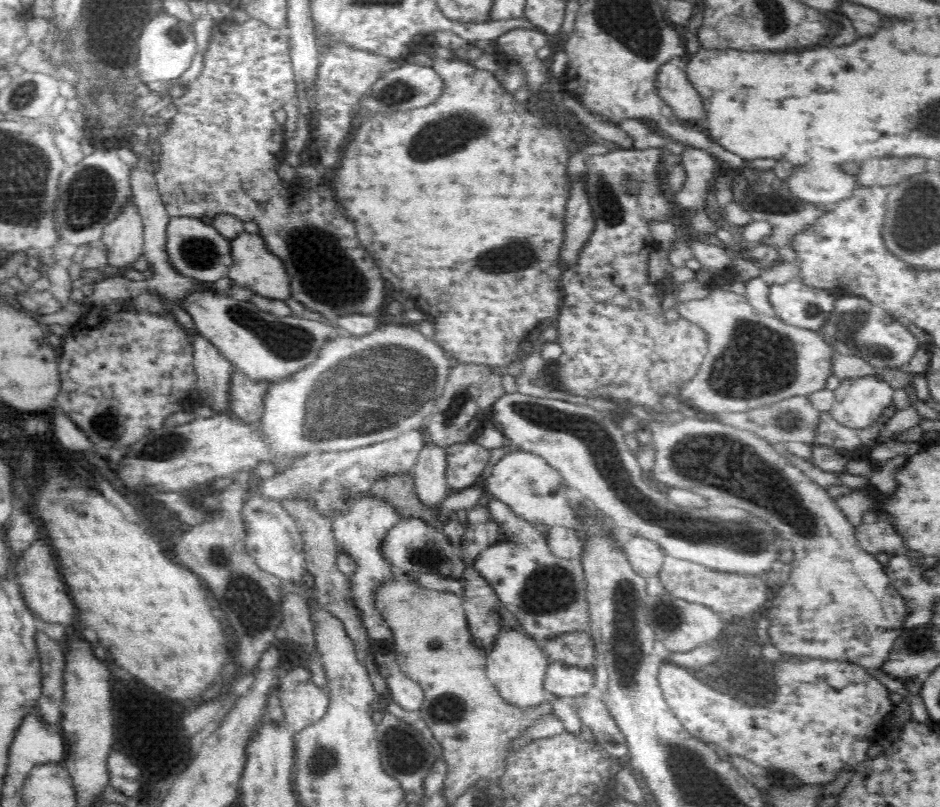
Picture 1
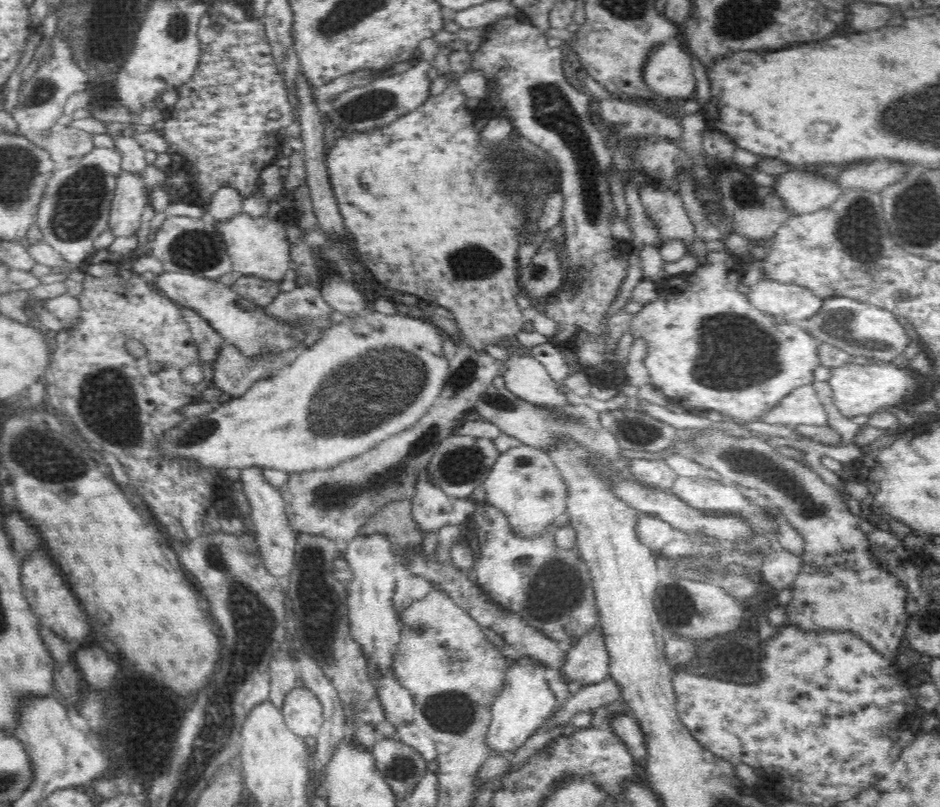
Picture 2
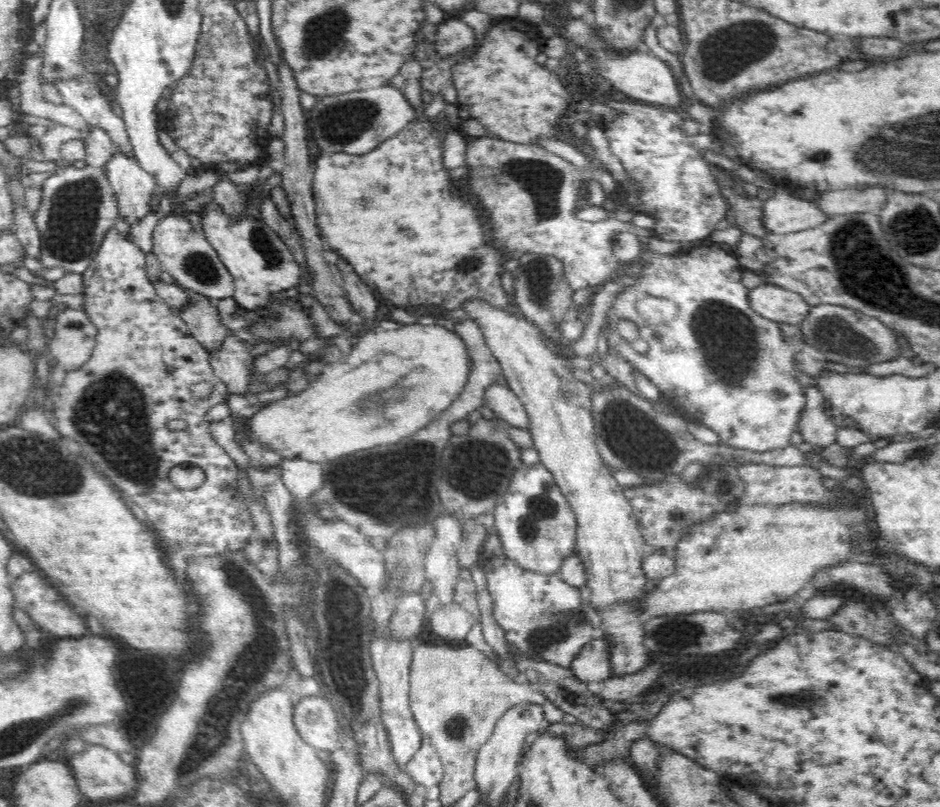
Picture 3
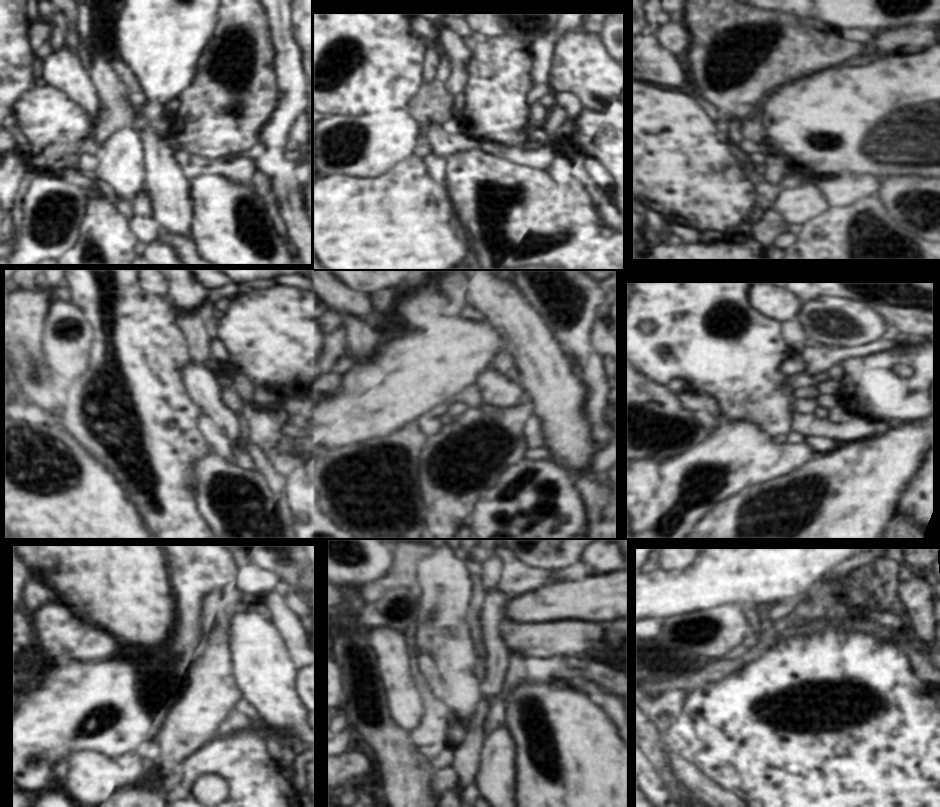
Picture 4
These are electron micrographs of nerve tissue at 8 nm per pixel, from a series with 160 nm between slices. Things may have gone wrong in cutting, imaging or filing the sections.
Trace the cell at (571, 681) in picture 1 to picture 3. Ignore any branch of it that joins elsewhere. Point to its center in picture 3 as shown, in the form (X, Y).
(591, 665)

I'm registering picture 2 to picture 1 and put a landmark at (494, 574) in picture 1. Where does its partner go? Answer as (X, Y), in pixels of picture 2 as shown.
(493, 571)

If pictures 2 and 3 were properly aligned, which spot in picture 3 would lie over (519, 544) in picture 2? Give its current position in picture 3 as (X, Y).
(524, 567)

